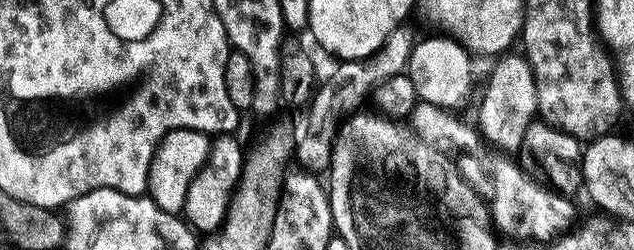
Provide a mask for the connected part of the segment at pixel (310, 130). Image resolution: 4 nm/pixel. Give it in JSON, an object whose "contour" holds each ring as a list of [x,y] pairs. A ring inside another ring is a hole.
{"contour":[[[407,27],[396,28],[386,38],[379,50],[365,60],[346,60],[337,63],[336,69],[328,76],[324,88],[317,87],[310,100],[312,109],[308,112],[308,125],[304,128],[300,140],[298,136],[298,156],[300,152],[301,169],[313,174],[320,174],[332,163],[332,147],[336,142],[337,133],[340,131],[342,121],[349,114],[355,113],[360,103],[371,97],[372,89],[378,87],[386,78],[394,78],[401,75],[408,67],[408,59],[411,56],[414,45],[414,37],[407,32]]]}

